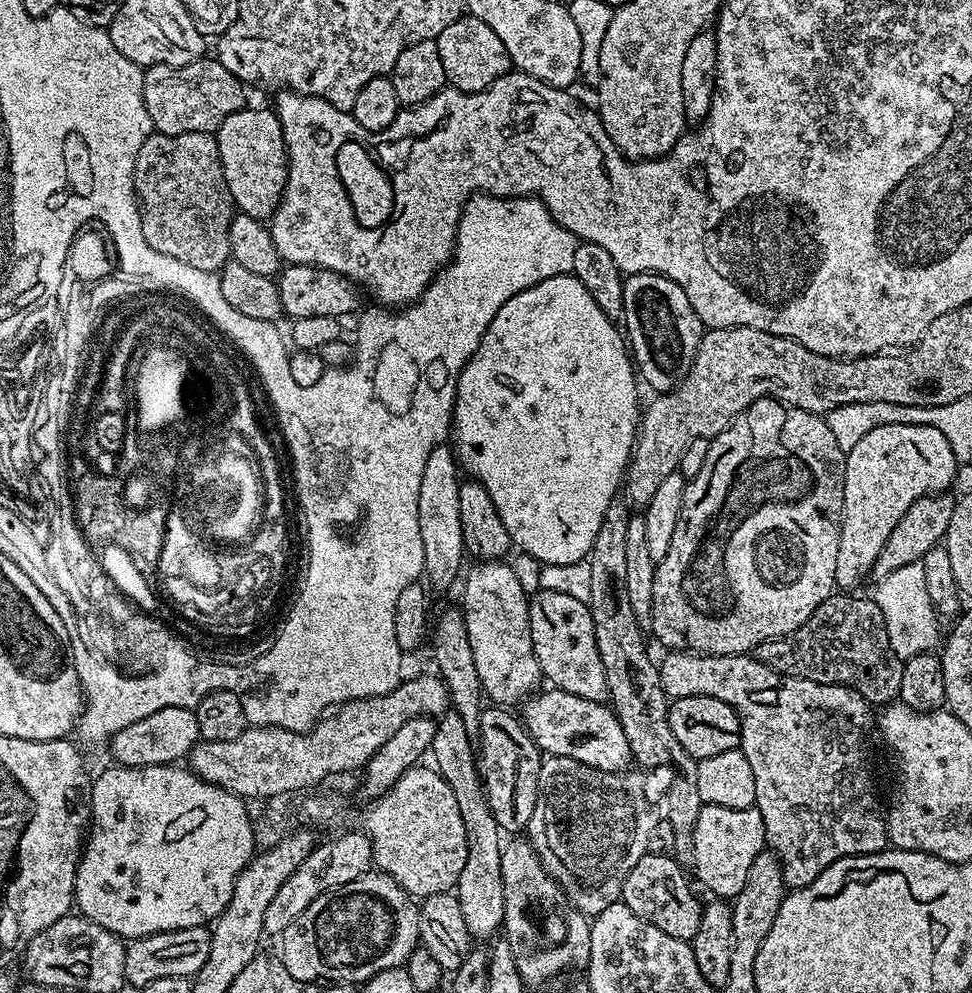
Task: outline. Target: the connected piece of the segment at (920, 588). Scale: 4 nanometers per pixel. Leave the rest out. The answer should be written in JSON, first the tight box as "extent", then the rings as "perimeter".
{"extent":[874,563,942,658],"perimeter":[[[923,563],[898,566],[898,570],[886,574],[886,578],[879,580],[875,586],[877,588],[874,599],[878,610],[882,610],[888,641],[897,656],[901,658],[917,656],[923,652],[933,651],[941,643],[942,620],[930,598],[930,589],[926,586],[926,570]]]}

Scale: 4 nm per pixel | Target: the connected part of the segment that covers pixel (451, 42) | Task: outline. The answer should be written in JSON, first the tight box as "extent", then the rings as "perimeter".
{"extent":[436,14,514,92],"perimeter":[[[466,14],[456,19],[436,36],[438,55],[442,57],[442,70],[446,70],[446,81],[459,92],[481,92],[498,78],[513,71],[514,65],[502,38],[476,16]]]}

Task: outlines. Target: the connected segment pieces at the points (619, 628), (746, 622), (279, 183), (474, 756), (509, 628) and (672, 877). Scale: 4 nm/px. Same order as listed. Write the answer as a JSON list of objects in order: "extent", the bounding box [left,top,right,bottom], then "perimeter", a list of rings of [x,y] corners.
[{"extent":[588,497,692,767],"perimeter":[[[625,497],[612,499],[603,515],[602,526],[595,535],[588,559],[591,562],[591,598],[589,608],[594,618],[595,641],[605,671],[608,700],[619,718],[631,751],[641,759],[643,767],[672,766],[675,763],[690,766],[692,756],[678,743],[668,720],[668,697],[660,685],[657,663],[648,656],[640,630],[640,621],[629,606],[626,594],[626,526],[631,516]]]},{"extent":[650,398,845,656],"perimeter":[[[771,398],[755,400],[745,412],[740,412],[736,415],[735,420],[729,424],[726,430],[722,430],[717,436],[712,437],[708,446],[708,453],[706,454],[706,462],[702,466],[702,470],[698,470],[696,477],[693,480],[687,481],[684,485],[682,510],[678,518],[678,526],[674,530],[674,539],[670,542],[670,551],[666,554],[666,558],[662,558],[662,562],[657,564],[656,573],[654,574],[654,598],[652,599],[650,627],[652,627],[653,634],[665,644],[665,649],[675,650],[677,652],[699,652],[701,656],[742,656],[751,653],[762,642],[775,640],[777,636],[791,636],[793,632],[798,630],[798,626],[802,626],[808,621],[810,614],[814,614],[814,610],[818,610],[818,606],[825,598],[833,595],[834,589],[836,588],[836,571],[838,570],[840,515],[844,512],[845,455],[844,451],[838,446],[838,442],[834,442],[834,434],[830,434],[830,426],[823,415],[815,412],[807,412],[801,408],[789,408],[788,405],[781,404],[779,400]]]},{"extent":[214,106,288,221],"perimeter":[[[246,106],[230,114],[214,135],[233,205],[243,215],[267,221],[276,213],[280,197],[284,195],[284,183],[288,180],[288,147],[275,111],[271,107]]]},{"extent":[432,709,505,939],"perimeter":[[[449,709],[437,719],[432,749],[438,763],[438,773],[450,786],[458,803],[458,812],[466,829],[467,856],[462,866],[456,895],[462,907],[467,932],[473,939],[488,938],[503,927],[505,895],[502,894],[501,854],[502,829],[489,810],[487,793],[479,772],[478,754],[474,742],[466,734],[466,726],[455,710]]]},{"extent":[462,562,541,706],"perimeter":[[[476,562],[463,577],[464,604],[462,611],[466,622],[466,634],[470,638],[470,650],[474,650],[474,666],[478,669],[480,685],[484,687],[485,697],[496,706],[519,705],[525,698],[531,697],[541,683],[540,663],[534,654],[530,638],[530,614],[528,613],[529,593],[522,590],[514,570],[508,562]]]},{"extent":[622,855,702,942],"perimeter":[[[644,855],[629,874],[626,875],[622,902],[646,922],[666,930],[670,938],[689,942],[698,934],[698,922],[702,922],[702,900],[692,893],[684,872],[680,869],[681,861],[671,855]]]}]

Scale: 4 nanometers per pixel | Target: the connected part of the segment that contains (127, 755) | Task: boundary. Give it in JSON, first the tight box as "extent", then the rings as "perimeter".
{"extent":[110,706,200,768],"perimeter":[[[166,706],[166,710],[158,710],[158,714],[150,714],[146,718],[138,718],[138,722],[130,722],[122,730],[112,735],[110,749],[117,765],[125,768],[141,768],[142,766],[158,766],[159,764],[176,764],[182,756],[187,757],[192,747],[200,743],[200,727],[195,711],[190,708]]]}

